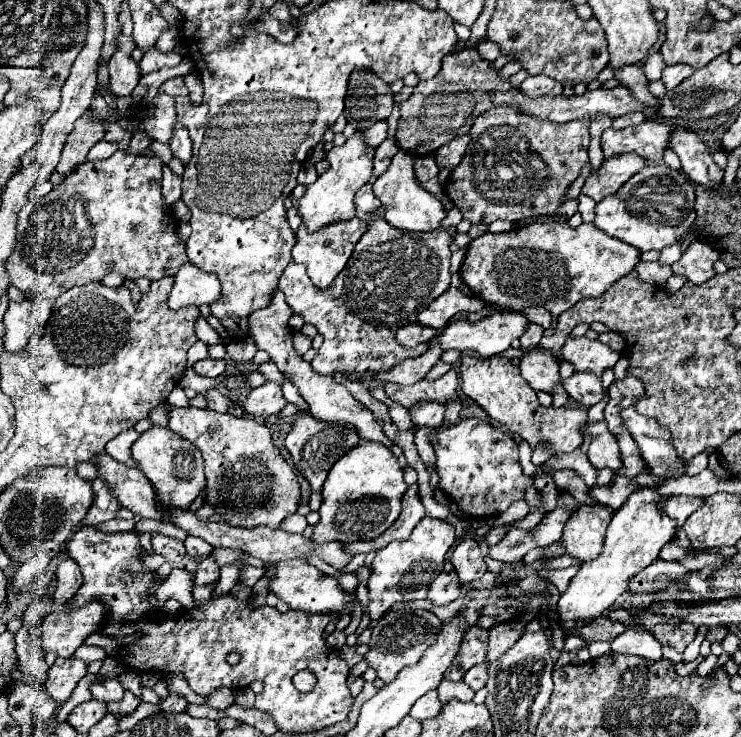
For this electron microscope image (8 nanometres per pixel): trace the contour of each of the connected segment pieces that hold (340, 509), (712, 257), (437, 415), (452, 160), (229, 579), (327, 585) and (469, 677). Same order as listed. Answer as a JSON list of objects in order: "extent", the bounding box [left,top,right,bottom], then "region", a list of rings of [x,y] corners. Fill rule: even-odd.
[{"extent":[312,441,408,543],"region":[[[362,441],[348,457],[342,457],[328,473],[328,479],[322,487],[322,507],[320,507],[320,521],[312,531],[314,543],[352,543],[352,541],[366,541],[376,539],[382,535],[400,515],[402,497],[408,485],[402,477],[402,467],[392,451],[374,441]]]},{"extent":[672,239,718,285],"region":[[[696,239],[690,245],[690,249],[680,257],[680,261],[672,265],[672,273],[690,279],[690,283],[694,285],[702,285],[704,281],[716,275],[714,271],[716,261],[718,261],[718,251],[712,245]]]},{"extent":[408,401,444,429],"region":[[[420,401],[408,409],[410,419],[418,427],[430,427],[436,429],[444,421],[444,405],[434,401]]]},{"extent":[436,135,470,171],"region":[[[464,135],[464,137],[456,137],[454,141],[442,145],[442,147],[436,151],[438,167],[452,171],[452,169],[462,161],[468,143],[470,143],[470,135]]]},{"extent":[212,561,242,599],"region":[[[238,561],[238,563],[234,563],[234,565],[228,565],[228,567],[222,567],[222,575],[220,575],[220,581],[218,581],[218,585],[216,585],[214,593],[212,593],[212,599],[220,597],[220,595],[224,595],[224,593],[230,593],[230,589],[232,589],[232,587],[236,585],[236,581],[238,581],[240,565],[242,565],[242,561]]]},{"extent":[264,559,354,611],"region":[[[290,559],[290,561],[274,561],[264,565],[264,577],[270,579],[268,591],[272,591],[280,601],[284,601],[290,609],[304,609],[304,611],[324,611],[334,609],[340,611],[348,601],[354,603],[354,593],[346,593],[336,577],[322,575],[316,567],[308,565],[304,559]]]},{"extent":[464,663,488,691],"region":[[[482,663],[482,665],[474,665],[466,675],[464,675],[464,683],[468,683],[474,691],[482,689],[486,685],[486,679],[488,679],[488,671],[486,671],[488,663]]]}]

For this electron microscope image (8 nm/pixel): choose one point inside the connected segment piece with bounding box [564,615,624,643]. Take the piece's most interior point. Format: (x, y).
(600, 630)

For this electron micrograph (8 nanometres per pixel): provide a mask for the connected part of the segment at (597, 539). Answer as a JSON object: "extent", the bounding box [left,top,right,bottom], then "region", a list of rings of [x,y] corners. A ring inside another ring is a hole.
{"extent":[560,505,612,563],"region":[[[580,505],[580,509],[568,519],[560,539],[566,555],[582,563],[596,559],[603,547],[610,519],[612,509],[606,505]]]}

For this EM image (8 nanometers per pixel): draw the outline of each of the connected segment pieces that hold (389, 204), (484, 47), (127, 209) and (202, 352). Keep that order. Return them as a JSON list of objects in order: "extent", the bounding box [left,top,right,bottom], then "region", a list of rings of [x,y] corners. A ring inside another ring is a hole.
[{"extent":[374,151,446,231],"region":[[[398,151],[388,167],[376,181],[374,181],[374,195],[380,199],[382,209],[384,209],[384,219],[404,231],[434,231],[440,227],[440,221],[446,217],[446,211],[442,209],[442,203],[432,197],[416,179],[414,169],[412,169],[414,157],[408,151]]]},{"extent":[478,41,500,61],"region":[[[482,41],[482,43],[478,45],[478,53],[480,53],[480,57],[486,59],[486,61],[494,61],[494,59],[500,57],[500,51],[496,51],[490,41]]]},{"extent":[6,151,188,299],"region":[[[116,151],[104,161],[86,161],[78,165],[46,197],[30,199],[18,211],[16,229],[20,235],[16,235],[16,247],[6,259],[10,285],[32,299],[56,299],[74,285],[100,281],[112,271],[132,281],[140,277],[150,281],[174,277],[176,269],[180,269],[188,257],[184,243],[178,239],[178,225],[172,219],[172,211],[162,199],[162,165],[160,157],[136,157]]]},{"extent":[187,341,209,367],"region":[[[198,341],[198,343],[194,343],[190,349],[188,349],[188,361],[187,367],[192,367],[196,361],[200,359],[205,359],[209,357],[208,355],[208,345],[204,345],[202,341]]]}]

